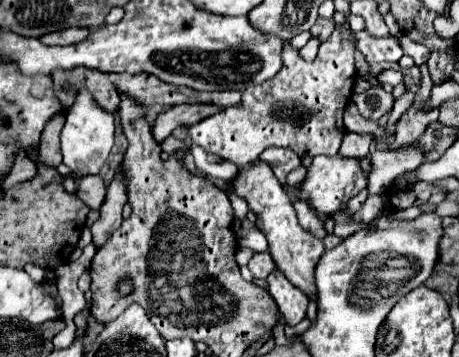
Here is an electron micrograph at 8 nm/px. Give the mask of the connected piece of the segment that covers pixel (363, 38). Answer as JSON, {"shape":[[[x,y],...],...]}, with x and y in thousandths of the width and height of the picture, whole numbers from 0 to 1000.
{"shape":[[[789,87],[789,92],[776,92],[776,132],[793,148],[793,160],[806,176],[810,171],[867,176],[867,165],[876,160],[876,137],[863,104],[819,109],[819,104],[806,104],[797,87]]]}

